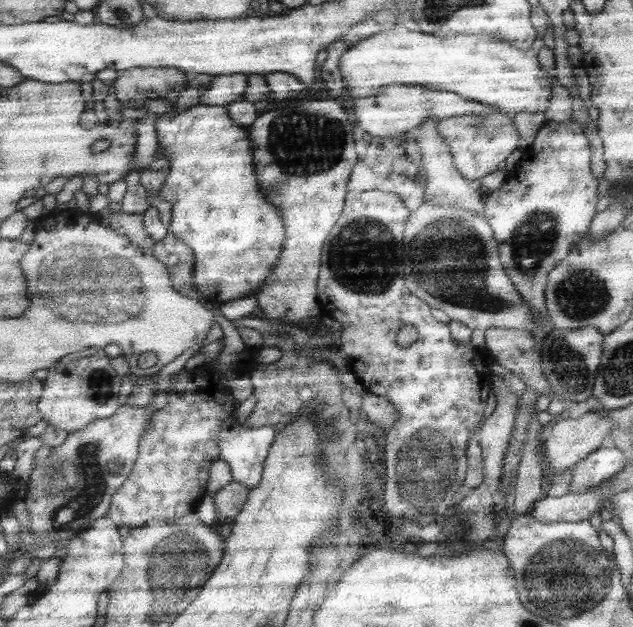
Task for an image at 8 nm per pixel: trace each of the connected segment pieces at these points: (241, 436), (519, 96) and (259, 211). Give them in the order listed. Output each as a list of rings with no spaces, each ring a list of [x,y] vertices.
[[[231,418],[221,434],[221,444],[219,444],[219,452],[221,452],[221,460],[225,460],[231,468],[233,474],[233,482],[239,482],[243,486],[249,486],[251,490],[259,486],[259,482],[263,480],[263,472],[265,472],[265,460],[269,458],[269,452],[277,440],[277,430],[275,426],[263,426],[263,428],[251,428],[247,430],[245,424],[237,424],[235,418]]]
[[[401,26],[351,46],[349,52],[341,56],[341,74],[345,76],[345,86],[355,90],[351,92],[353,98],[377,96],[389,84],[409,84],[427,90],[455,92],[511,116],[517,116],[517,112],[545,112],[551,86],[555,84],[553,76],[539,68],[533,50],[517,50],[511,42],[493,40],[493,36],[477,38],[465,34],[443,40]]]
[[[195,102],[195,108],[191,106],[185,112],[161,114],[157,130],[169,162],[169,174],[159,200],[173,206],[169,234],[185,242],[195,252],[197,290],[211,304],[227,304],[257,296],[259,288],[263,288],[265,280],[269,280],[279,256],[283,254],[287,226],[279,210],[259,190],[249,126],[237,124],[229,116],[227,106],[203,106]]]

